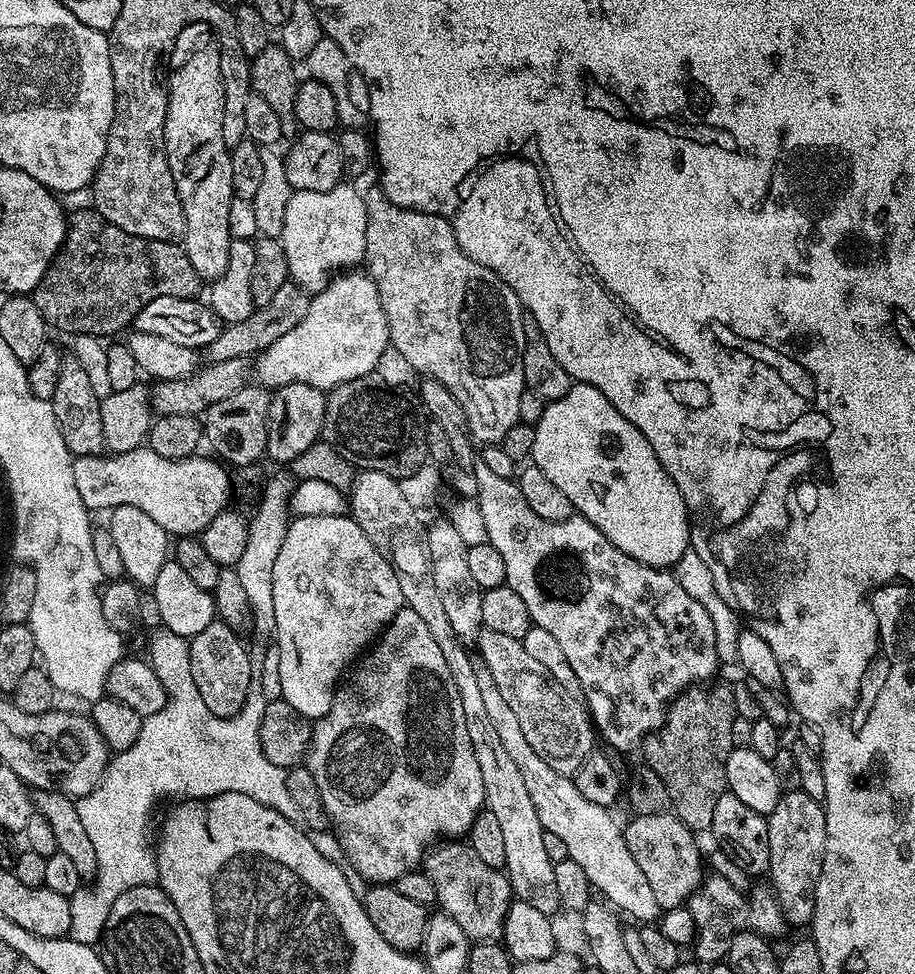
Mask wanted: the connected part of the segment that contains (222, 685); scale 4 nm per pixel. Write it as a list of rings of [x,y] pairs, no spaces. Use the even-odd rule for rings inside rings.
[[[216,618],[201,633],[191,637],[188,646],[190,670],[198,685],[198,694],[202,694],[202,702],[206,702],[206,706],[219,716],[238,716],[250,690],[249,649],[236,636],[239,636],[237,629]]]

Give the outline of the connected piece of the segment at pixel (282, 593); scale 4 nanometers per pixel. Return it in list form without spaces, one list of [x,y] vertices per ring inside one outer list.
[[[351,515],[298,516],[291,521],[288,527],[288,533],[285,536],[285,540],[282,542],[282,548],[278,552],[277,561],[274,562],[273,592],[274,617],[277,618],[274,645],[276,645],[280,651],[278,673],[282,680],[283,700],[290,706],[294,706],[294,710],[298,710],[298,714],[302,714],[307,720],[313,722],[321,720],[330,710],[332,696],[341,683],[342,677],[349,671],[350,665],[381,635],[381,633],[383,633],[384,629],[388,627],[388,624],[398,614],[398,610],[405,607],[406,602],[402,598],[402,590],[398,590],[396,571],[388,565],[387,558],[384,557],[379,550],[372,547],[368,537],[362,534],[362,530],[357,526],[356,521],[352,519]]]

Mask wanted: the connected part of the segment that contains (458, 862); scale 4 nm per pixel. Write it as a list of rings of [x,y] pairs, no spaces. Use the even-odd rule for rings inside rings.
[[[440,842],[425,855],[422,870],[430,878],[430,882],[434,882],[439,911],[454,918],[454,922],[458,922],[458,926],[462,926],[462,930],[468,935],[469,941],[492,942],[501,935],[508,906],[514,900],[508,877],[501,869],[486,866],[486,862],[482,862],[478,854],[474,854],[467,842]]]

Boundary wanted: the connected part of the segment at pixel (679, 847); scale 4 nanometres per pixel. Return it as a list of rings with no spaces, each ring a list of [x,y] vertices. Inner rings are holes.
[[[675,814],[633,815],[631,819],[629,824],[623,825],[626,846],[630,846],[634,862],[638,862],[650,890],[654,890],[654,898],[658,898],[661,909],[681,907],[700,887],[706,874],[705,861],[700,861],[700,848],[692,837],[695,836],[693,829],[685,826]]]

